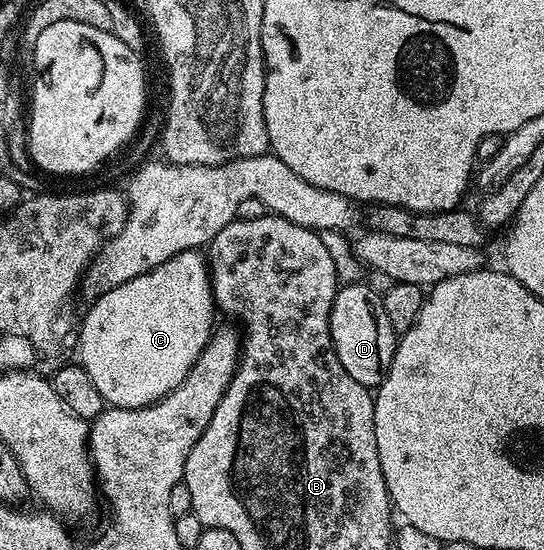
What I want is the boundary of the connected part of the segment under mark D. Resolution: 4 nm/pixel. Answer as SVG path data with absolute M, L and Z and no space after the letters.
M363 281L340 286L331 310L331 340L345 373L369 389L378 388L393 361L397 342L382 294Z

